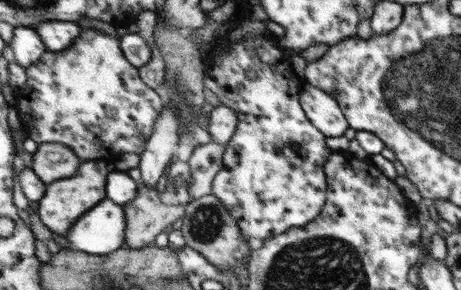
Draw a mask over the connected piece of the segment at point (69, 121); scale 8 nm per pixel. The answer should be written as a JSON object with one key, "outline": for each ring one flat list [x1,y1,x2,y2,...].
{"outline":[[84,28,82,35,76,39,74,45,60,53,49,51,40,61,28,67,27,72,28,82,26,82,24,86,17,88,16,91,19,95,19,112,24,117,24,127,30,138,39,145,48,142,58,142,62,145,66,144,66,146,72,146,72,148,76,150,76,154,80,154,79,158,84,158,84,160,94,158,94,160,104,159,106,161,118,162,119,158,126,153,135,153,141,156,147,150,147,145,155,134,156,124,159,122,159,119,165,110,164,98,162,98,154,88,151,88,144,82,141,70,132,64,132,61,128,59,126,52,124,52,122,33,114,36,114,34,106,34,106,32,101,32,100,30]]}

